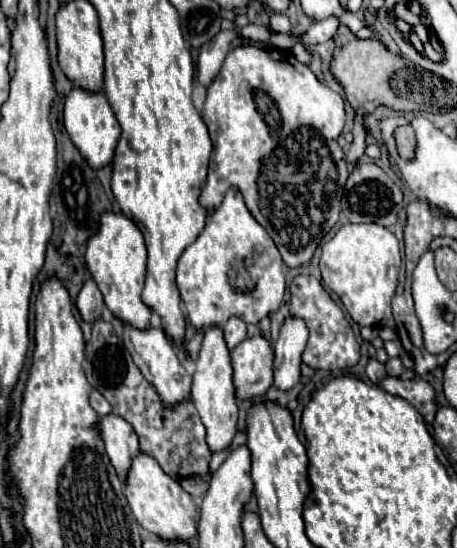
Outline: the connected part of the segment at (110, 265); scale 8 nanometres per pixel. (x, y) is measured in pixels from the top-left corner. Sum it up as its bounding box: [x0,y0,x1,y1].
[85,212,151,328]

